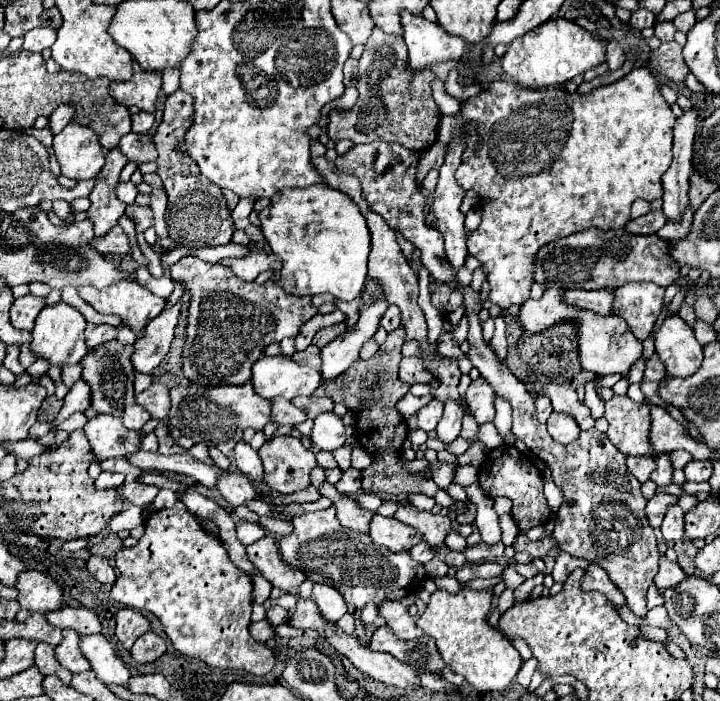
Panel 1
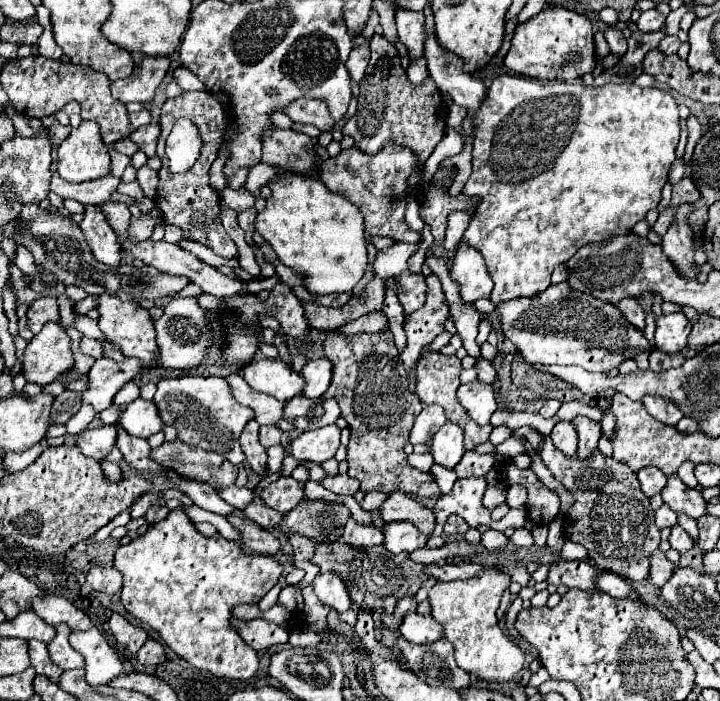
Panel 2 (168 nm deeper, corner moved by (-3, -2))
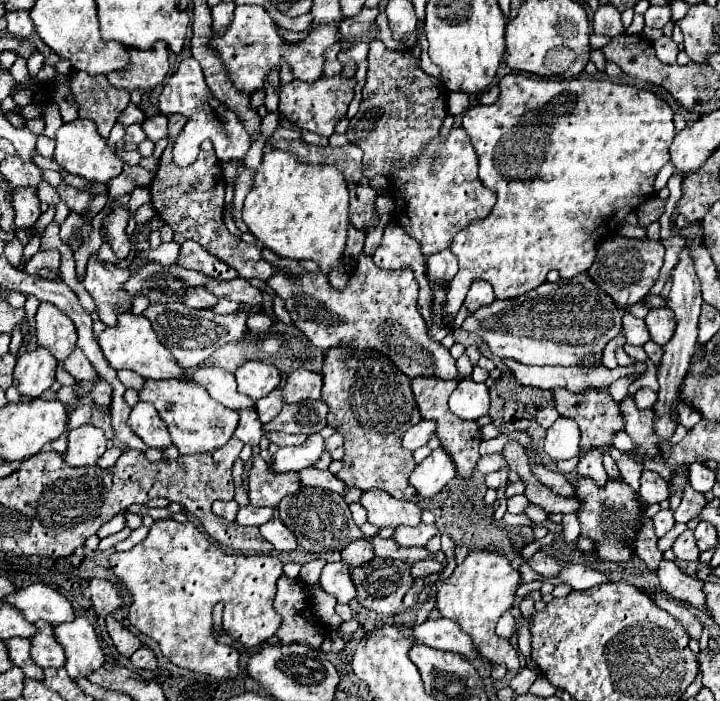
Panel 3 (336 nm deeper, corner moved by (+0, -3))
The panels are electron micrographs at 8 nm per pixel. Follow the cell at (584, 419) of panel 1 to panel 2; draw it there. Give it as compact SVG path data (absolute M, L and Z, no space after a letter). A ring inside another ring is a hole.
M584 415L574 417L574 425L578 431L578 455L588 457L596 447L600 439L600 423L594 419L588 419Z

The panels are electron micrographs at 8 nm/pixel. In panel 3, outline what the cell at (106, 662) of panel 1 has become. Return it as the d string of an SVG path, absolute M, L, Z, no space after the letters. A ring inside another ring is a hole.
M75 616L71 622L57 624L53 632L55 640L65 650L65 670L71 678L87 676L89 672L103 666L105 654L99 646L95 628L87 618Z

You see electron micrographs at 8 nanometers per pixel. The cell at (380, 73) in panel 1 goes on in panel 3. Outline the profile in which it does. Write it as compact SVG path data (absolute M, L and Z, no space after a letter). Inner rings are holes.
M375 40L371 42L367 62L369 70L361 108L351 118L345 136L363 150L363 176L373 178L387 174L391 168L413 164L423 144L439 134L443 118L447 116L447 90L439 78L421 70L419 60L415 60L409 50L389 50L383 42Z

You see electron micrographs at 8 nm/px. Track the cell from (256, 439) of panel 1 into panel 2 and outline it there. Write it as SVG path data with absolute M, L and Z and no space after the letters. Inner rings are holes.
M260 427L260 443L264 447L272 447L272 445L288 445L292 439L300 436L303 431L294 429L292 433L284 433L278 427Z

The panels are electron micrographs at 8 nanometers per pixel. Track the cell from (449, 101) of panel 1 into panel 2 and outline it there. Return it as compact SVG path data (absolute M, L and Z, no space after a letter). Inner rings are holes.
M424 59L412 61L406 73L408 73L408 81L410 81L412 85L422 85L422 83L430 77L430 73L428 73L428 69L426 69L426 61L424 61Z

